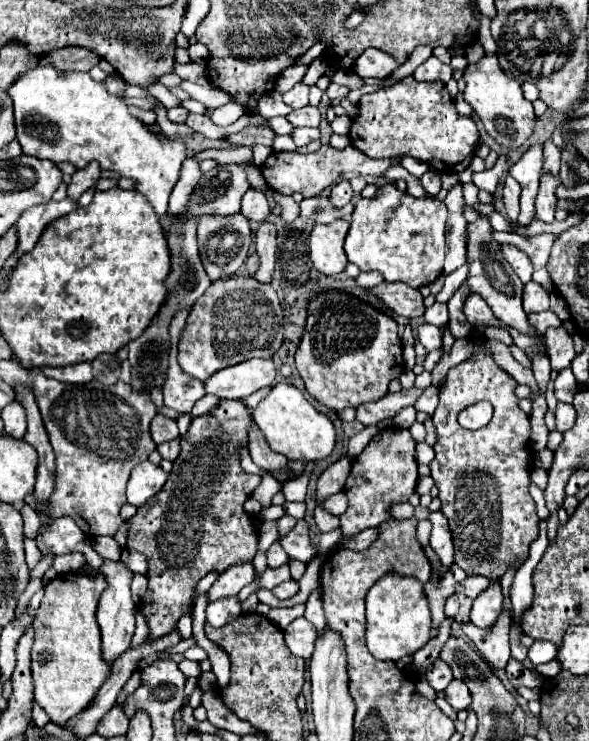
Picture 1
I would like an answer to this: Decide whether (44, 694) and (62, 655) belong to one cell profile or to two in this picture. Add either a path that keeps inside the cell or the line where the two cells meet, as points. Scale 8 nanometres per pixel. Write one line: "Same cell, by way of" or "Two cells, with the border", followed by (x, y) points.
Same cell, by way of (49, 672)

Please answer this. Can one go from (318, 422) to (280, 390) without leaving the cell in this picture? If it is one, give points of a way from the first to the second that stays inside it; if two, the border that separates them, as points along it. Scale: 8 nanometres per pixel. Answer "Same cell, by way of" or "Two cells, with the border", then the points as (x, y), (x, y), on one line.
Same cell, by way of (292, 417)

